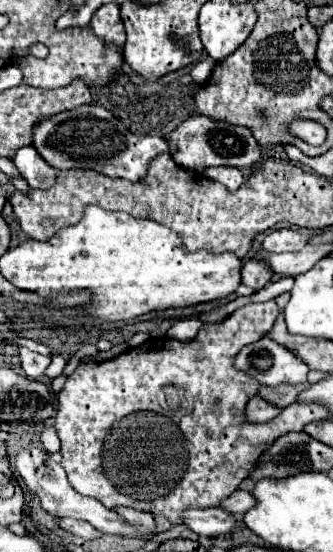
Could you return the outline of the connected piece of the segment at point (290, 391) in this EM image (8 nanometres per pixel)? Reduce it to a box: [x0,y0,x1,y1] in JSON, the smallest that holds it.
[260,383,310,409]

